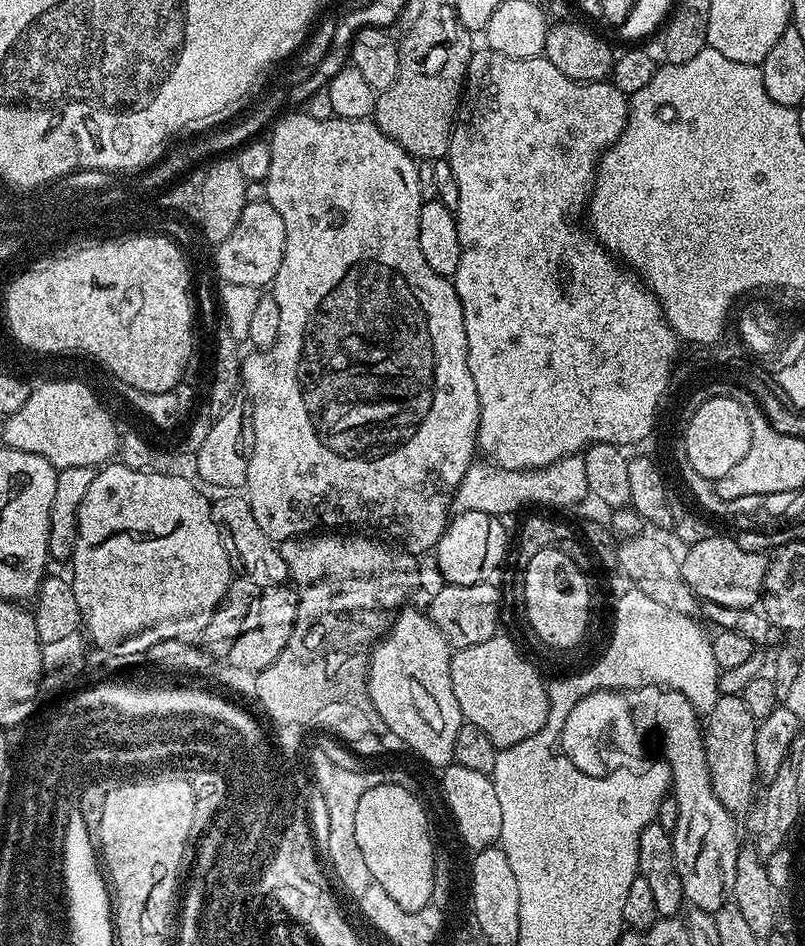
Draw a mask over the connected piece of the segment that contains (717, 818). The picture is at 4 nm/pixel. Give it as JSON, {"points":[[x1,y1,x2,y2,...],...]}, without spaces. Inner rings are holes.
{"points":[[675,690,661,691,655,702,656,728,664,731,662,756,672,766,670,792,678,802,678,822,671,834,674,862,678,878,682,878,684,899,703,912,716,914,724,903,729,903,734,890,734,870,738,870,738,856,742,847,742,841,736,837,738,820,712,793,701,713,688,701,686,694]]}

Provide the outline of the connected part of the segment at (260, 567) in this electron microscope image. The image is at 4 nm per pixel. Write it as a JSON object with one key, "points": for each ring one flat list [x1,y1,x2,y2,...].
{"points":[[220,494,217,500,211,501,212,517,218,526,218,534,222,538,222,546,226,546,226,554,230,558,233,569,247,579,259,584,283,584,289,579,288,567,282,558,277,541,262,534,262,526,254,519,254,510,247,499,240,494]]}

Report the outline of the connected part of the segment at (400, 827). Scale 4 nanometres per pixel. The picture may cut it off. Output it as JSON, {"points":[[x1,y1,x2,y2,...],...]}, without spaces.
{"points":[[398,785,374,786,358,798,358,810,354,810,354,838,358,838,366,867,378,878,378,886,407,912,417,912,432,904,438,857,432,849,428,816,416,796,415,791]]}

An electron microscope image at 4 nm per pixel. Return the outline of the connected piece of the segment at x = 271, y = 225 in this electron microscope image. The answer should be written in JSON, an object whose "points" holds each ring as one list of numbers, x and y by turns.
{"points":[[252,200,248,202,248,210,242,218,240,228,224,244,218,262,220,262,222,274,228,280,251,285,254,288,264,288,275,280,284,250,285,226,282,214,267,200,261,200,261,202]]}

